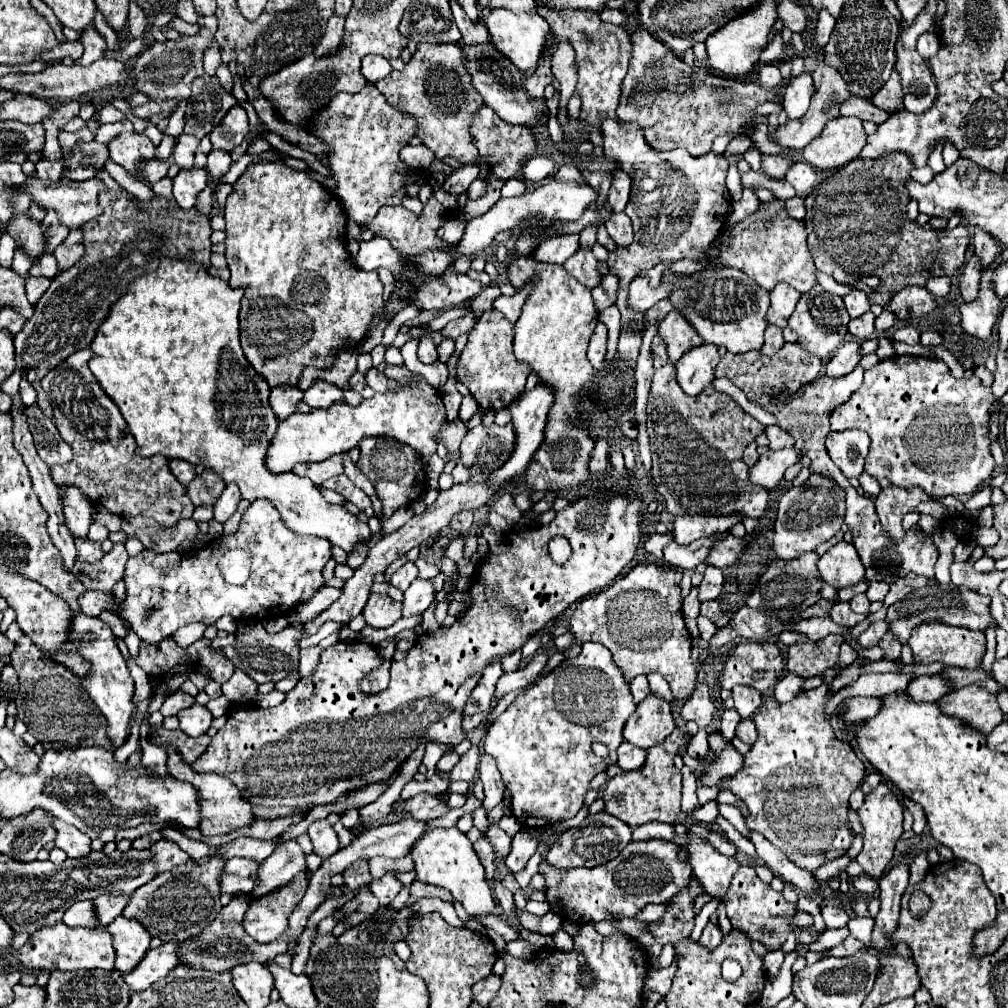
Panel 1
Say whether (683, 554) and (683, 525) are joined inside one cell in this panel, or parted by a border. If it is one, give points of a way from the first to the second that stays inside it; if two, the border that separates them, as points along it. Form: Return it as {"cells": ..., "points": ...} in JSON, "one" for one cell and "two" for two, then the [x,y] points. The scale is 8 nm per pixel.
{"cells":"two","points":[[673,540],[680,545],[689,545],[692,541],[728,532]]}

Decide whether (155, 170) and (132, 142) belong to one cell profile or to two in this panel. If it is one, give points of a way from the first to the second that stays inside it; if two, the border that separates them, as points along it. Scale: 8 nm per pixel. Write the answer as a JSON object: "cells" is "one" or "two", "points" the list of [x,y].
{"cells":"two","points":[[140,179],[138,170],[139,164],[141,162],[155,158]]}

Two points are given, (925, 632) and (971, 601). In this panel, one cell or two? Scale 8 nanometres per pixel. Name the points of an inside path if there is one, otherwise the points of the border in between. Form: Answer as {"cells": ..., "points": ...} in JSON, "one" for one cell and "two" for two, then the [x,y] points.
{"cells":"two","points":[[908,642],[912,629],[926,621],[939,621],[940,623],[946,623],[946,625],[965,627],[966,629]]}

